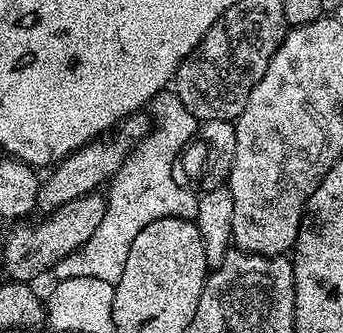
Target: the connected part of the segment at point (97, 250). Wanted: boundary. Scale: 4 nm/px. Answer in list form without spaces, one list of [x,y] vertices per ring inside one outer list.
[[[173,91],[155,95],[148,106],[148,113],[152,118],[152,128],[126,158],[117,175],[108,182],[104,193],[106,214],[100,227],[96,227],[96,233],[86,245],[54,264],[52,273],[58,281],[88,276],[116,282],[120,275],[124,275],[124,263],[128,263],[132,239],[136,239],[136,235],[140,235],[148,223],[156,223],[156,219],[165,217],[197,218],[198,197],[174,182],[174,160],[190,140],[195,140],[200,123],[186,110],[184,103],[180,103]]]

